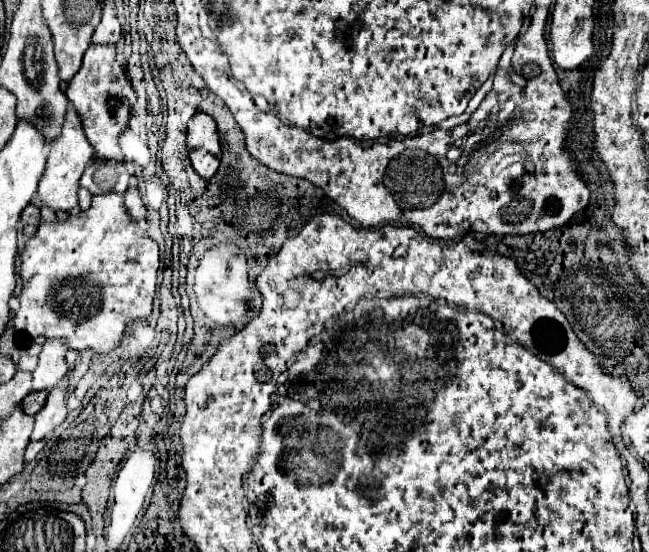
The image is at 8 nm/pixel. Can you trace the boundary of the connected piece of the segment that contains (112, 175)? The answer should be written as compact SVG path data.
M96 160L92 162L80 178L80 186L92 194L118 192L124 194L130 186L130 174L126 166L114 160Z

